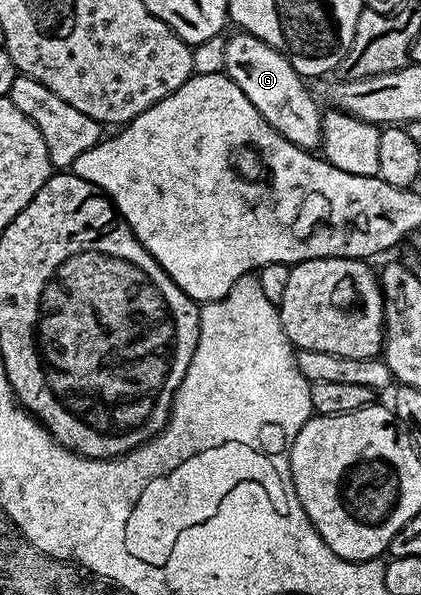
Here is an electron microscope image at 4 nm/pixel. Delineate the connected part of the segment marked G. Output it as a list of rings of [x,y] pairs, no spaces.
[[[242,30],[228,35],[225,46],[225,75],[253,102],[253,106],[289,142],[315,150],[323,139],[323,112],[306,88],[304,77],[273,46]]]

